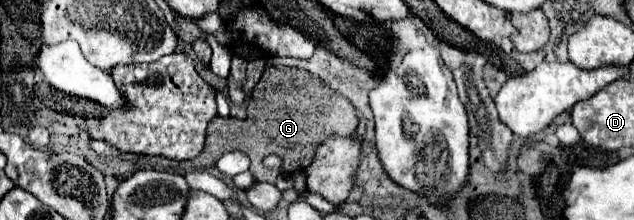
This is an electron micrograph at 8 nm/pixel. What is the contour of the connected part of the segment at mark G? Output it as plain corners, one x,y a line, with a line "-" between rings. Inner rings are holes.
270,66
264,70
260,82
254,86
252,100
248,106
248,118
238,120
238,118
218,118
214,116
208,124
208,134
206,134
206,148
202,154
198,154
194,160
186,162
174,162
164,156
138,156
134,162
136,170
140,168
154,168
160,166
164,170
190,170
190,168
210,168
214,166
222,154
240,150
244,152
252,166
250,170
254,172
254,178
258,182
276,182
278,172
276,170
266,170
262,166
262,158
268,154
276,154
284,160
284,170
286,172
298,172
304,170
312,158
320,142
330,136
348,136
356,130
358,126
358,116
356,108
352,102
326,86
318,76
300,70
300,68
290,68
290,66

